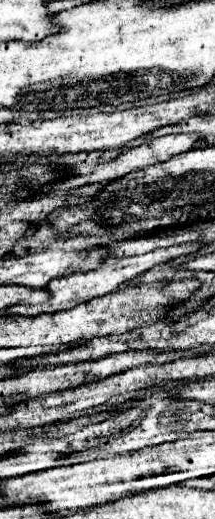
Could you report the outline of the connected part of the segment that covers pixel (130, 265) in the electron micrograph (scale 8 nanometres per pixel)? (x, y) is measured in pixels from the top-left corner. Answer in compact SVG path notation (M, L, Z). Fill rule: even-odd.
M183 243L183 245L173 245L167 249L155 249L151 253L145 255L135 255L135 257L121 257L121 259L107 259L105 267L99 267L97 271L87 271L85 275L67 275L65 279L53 279L53 283L49 283L49 287L45 287L45 291L49 293L49 303L47 303L47 311L55 311L55 309L71 309L75 305L81 305L93 297L101 297L105 293L111 293L117 289L117 285L145 273L147 269L151 269L153 265L165 263L169 259L175 259L179 255L189 255L193 251L197 251L199 245L197 243Z

